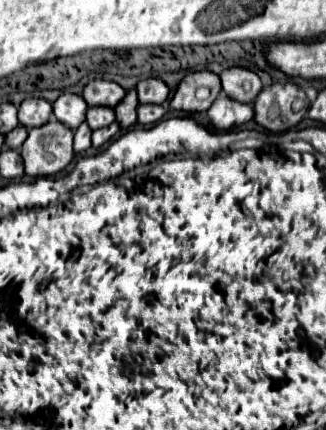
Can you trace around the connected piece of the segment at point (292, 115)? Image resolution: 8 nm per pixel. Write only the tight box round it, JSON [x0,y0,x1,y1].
[254,82,308,132]

